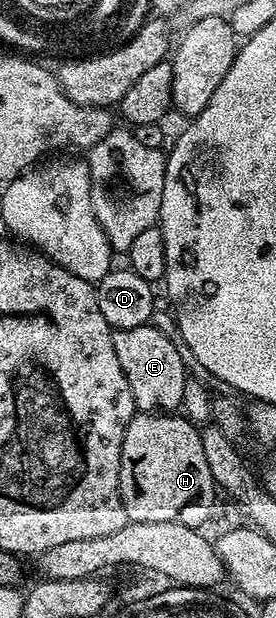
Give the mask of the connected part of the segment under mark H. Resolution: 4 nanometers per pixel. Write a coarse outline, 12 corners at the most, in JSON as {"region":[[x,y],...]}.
{"region":[[135,413],[119,491],[132,522],[205,527],[217,487],[200,427]]}

